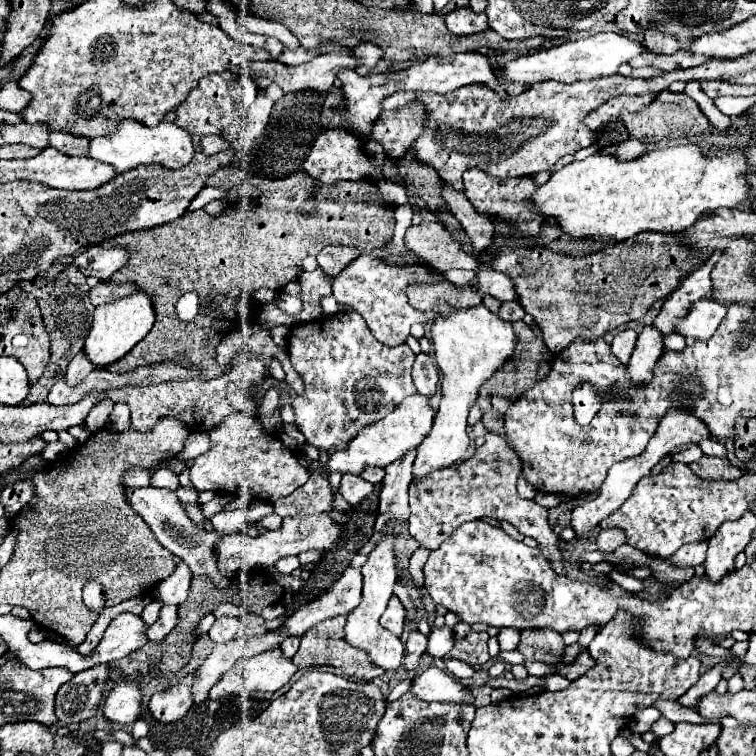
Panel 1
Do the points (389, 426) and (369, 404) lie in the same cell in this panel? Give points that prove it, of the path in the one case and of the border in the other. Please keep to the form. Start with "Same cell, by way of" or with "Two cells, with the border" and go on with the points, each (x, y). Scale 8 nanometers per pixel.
Two cells, with the border (337, 450), (348, 448), (349, 442), (357, 436), (358, 431), (369, 427), (369, 424), (380, 422), (387, 414), (393, 412), (405, 398), (417, 393)

